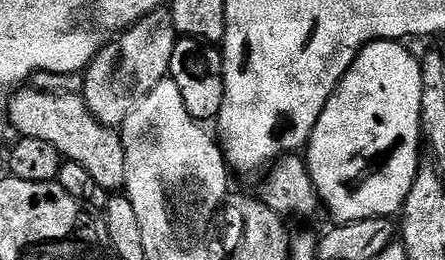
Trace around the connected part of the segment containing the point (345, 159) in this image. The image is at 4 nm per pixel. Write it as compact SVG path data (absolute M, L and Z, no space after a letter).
M379 39L377 43L369 43L366 48L364 48L361 53L356 57L356 61L351 67L348 69L348 73L343 77L340 81L340 85L334 91L334 95L328 102L326 102L326 108L324 109L324 113L320 113L320 121L316 121L316 129L312 129L312 137L310 138L309 143L306 144L304 148L304 158L306 160L306 167L310 171L310 176L312 177L312 185L315 190L318 191L318 198L320 200L321 206L323 208L326 207L330 210L330 215L334 218L333 222L335 224L341 225L343 223L356 223L358 221L364 221L365 219L381 219L383 221L389 220L391 217L397 216L399 212L401 212L402 206L404 205L406 198L408 197L408 193L412 193L412 181L416 181L416 177L418 176L418 169L420 166L420 160L418 160L418 147L420 151L420 144L422 143L422 65L419 59L419 56L416 54L413 55L412 52L406 48L406 45L403 45L398 41L391 41L388 39Z

